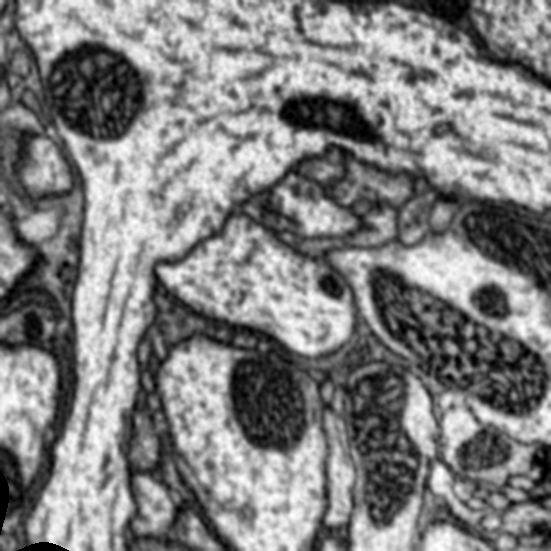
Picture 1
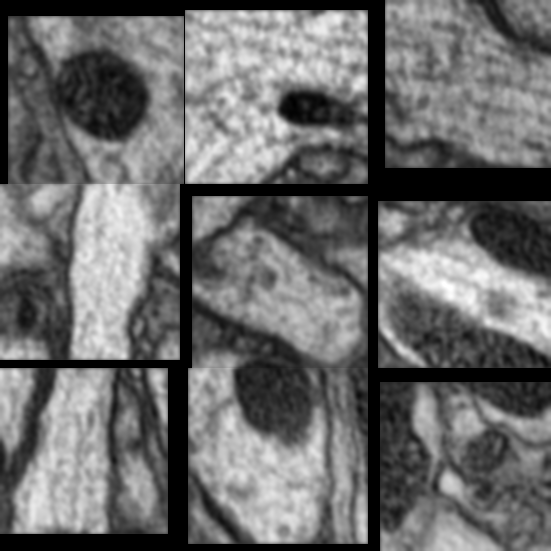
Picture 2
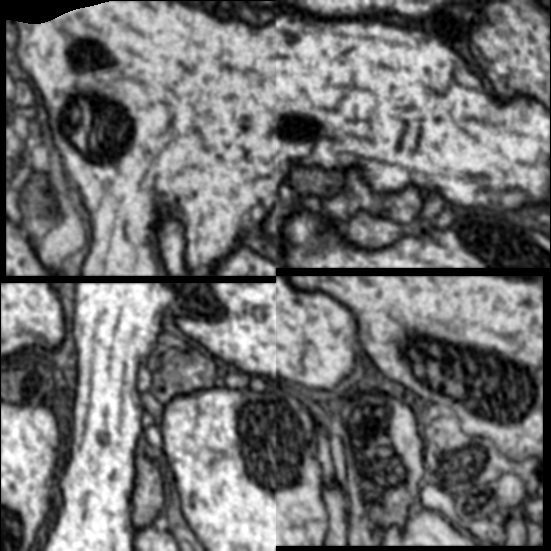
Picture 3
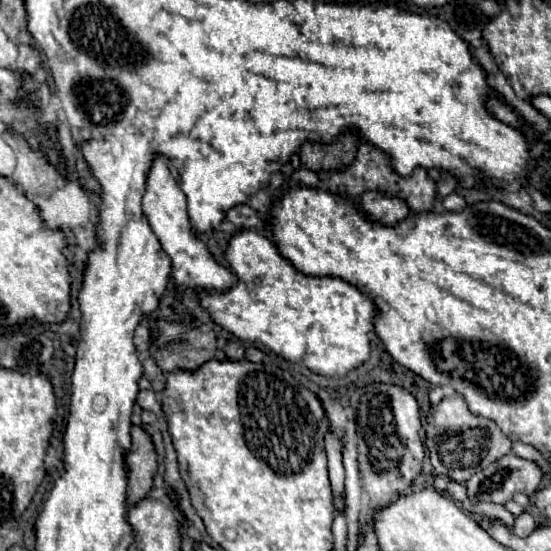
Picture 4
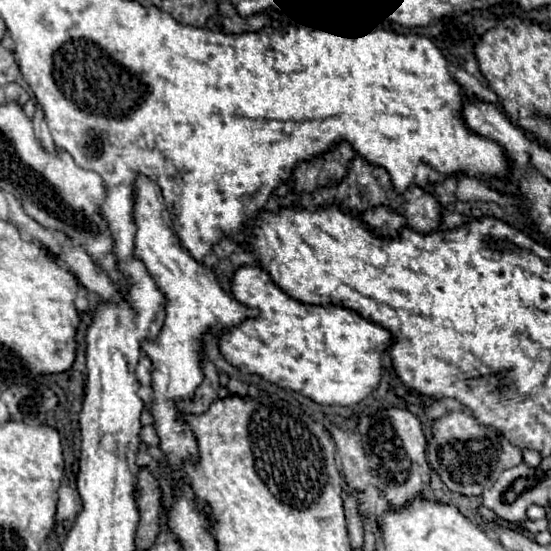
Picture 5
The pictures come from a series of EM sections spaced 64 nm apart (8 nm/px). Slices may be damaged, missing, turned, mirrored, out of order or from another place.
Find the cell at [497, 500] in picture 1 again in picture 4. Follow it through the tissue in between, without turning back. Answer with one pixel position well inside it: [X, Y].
[525, 525]

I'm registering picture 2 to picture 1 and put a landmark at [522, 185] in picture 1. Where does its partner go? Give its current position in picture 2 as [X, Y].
[538, 156]

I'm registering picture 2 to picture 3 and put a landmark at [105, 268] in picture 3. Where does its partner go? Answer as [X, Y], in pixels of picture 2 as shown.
[97, 217]

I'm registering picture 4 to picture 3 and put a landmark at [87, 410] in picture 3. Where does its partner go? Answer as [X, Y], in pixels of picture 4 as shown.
[86, 373]

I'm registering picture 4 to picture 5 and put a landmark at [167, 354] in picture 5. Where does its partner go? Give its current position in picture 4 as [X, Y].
[164, 320]

